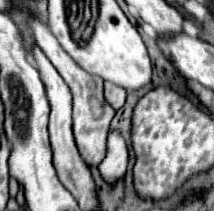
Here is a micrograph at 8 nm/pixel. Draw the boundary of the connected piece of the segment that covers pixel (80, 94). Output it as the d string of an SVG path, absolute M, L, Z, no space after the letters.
M38 19L30 21L30 27L34 31L36 43L38 47L44 51L44 55L50 59L50 63L58 69L58 73L62 75L62 79L66 81L66 85L72 91L74 97L74 139L80 151L80 157L84 159L84 163L88 167L98 167L106 155L106 137L108 137L108 127L110 121L114 117L114 109L106 103L104 95L102 95L102 79L86 75L86 71L82 71L74 59L70 59L70 55L66 55L66 51L62 51L62 47L58 47L58 41L54 39L54 35L50 35L50 29L40 23Z

